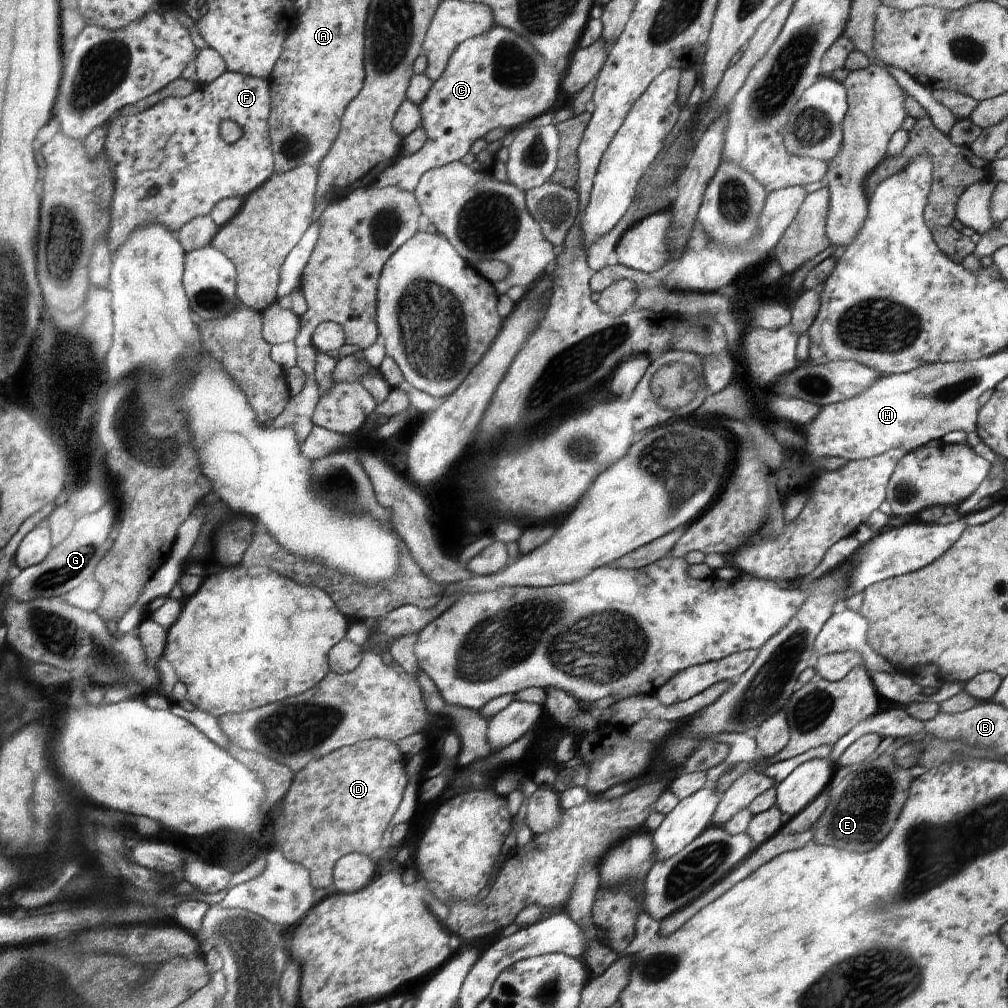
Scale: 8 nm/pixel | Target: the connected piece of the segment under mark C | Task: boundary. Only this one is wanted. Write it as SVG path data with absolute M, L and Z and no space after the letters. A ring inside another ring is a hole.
M494 26L488 33L462 42L450 57L445 72L436 82L433 82L433 89L418 106L422 114L420 127L424 128L424 134L426 134L424 146L410 156L399 156L380 174L373 187L397 186L402 190L414 192L425 173L430 169L459 161L470 151L472 143L484 138L490 130L503 128L504 131L509 132L548 112L554 106L554 102L557 102L562 78L563 75L558 66L550 64L538 52L536 46L532 46L530 42L526 42L526 38L522 38L516 31L508 30L506 27Z

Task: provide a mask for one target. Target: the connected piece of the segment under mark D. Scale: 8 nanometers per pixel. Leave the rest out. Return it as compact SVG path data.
M372 738L370 742L362 742L362 746L344 746L334 754L326 754L326 758L318 758L318 762L310 762L310 766L300 770L298 778L294 778L294 790L282 798L280 808L277 804L268 812L274 822L277 848L290 862L308 868L310 874L313 874L312 883L318 888L331 889L333 869L337 861L347 854L364 854L377 866L380 862L382 834L402 802L406 782L408 778L404 752L396 742L384 738Z

